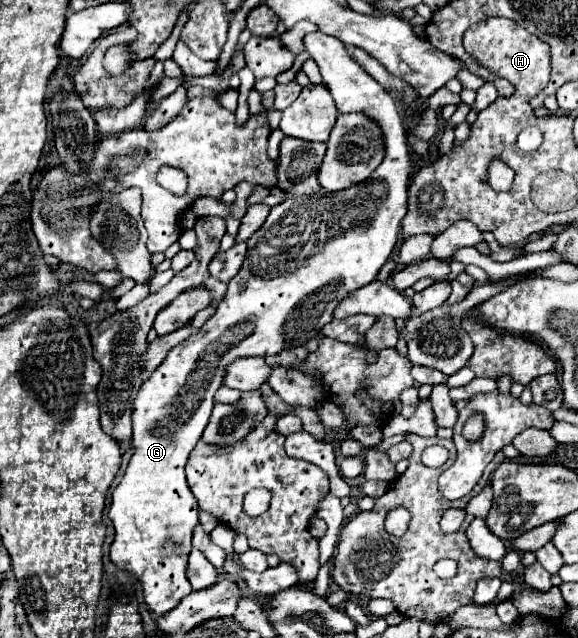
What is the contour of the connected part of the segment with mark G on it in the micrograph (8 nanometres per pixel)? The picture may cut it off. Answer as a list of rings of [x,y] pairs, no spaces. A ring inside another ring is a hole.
[[[320,31],[308,33],[306,53],[310,53],[310,57],[318,63],[324,83],[332,93],[338,111],[364,113],[382,127],[382,135],[386,139],[386,155],[380,167],[374,171],[374,175],[370,175],[370,179],[350,189],[328,193],[320,199],[288,199],[272,207],[266,223],[248,239],[248,253],[244,265],[238,271],[238,275],[230,279],[228,291],[218,303],[216,313],[202,325],[202,329],[192,333],[184,343],[176,345],[160,363],[160,367],[142,383],[132,407],[134,455],[128,463],[122,483],[112,493],[112,505],[108,511],[108,517],[112,519],[116,529],[116,539],[110,547],[110,559],[112,563],[116,563],[116,567],[124,569],[140,581],[144,601],[148,609],[156,615],[172,611],[192,591],[186,579],[186,559],[190,555],[192,531],[198,523],[198,503],[186,483],[184,465],[188,461],[190,451],[200,441],[202,431],[210,419],[214,407],[214,393],[224,381],[226,367],[234,363],[234,359],[278,355],[284,349],[306,345],[312,337],[316,337],[322,331],[322,327],[332,321],[332,311],[344,299],[344,295],[376,279],[380,267],[388,261],[388,257],[394,251],[401,229],[400,224],[406,215],[408,187],[410,177],[414,175],[414,161],[412,151],[406,143],[406,125],[402,115],[398,113],[396,101],[348,55],[344,43],[336,37],[324,35]],[[168,421],[174,423],[174,431],[168,431]]]

